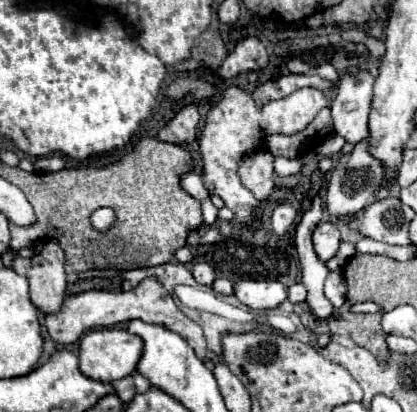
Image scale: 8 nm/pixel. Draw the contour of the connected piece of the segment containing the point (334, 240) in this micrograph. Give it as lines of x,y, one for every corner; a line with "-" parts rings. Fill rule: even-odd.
333,222
317,224
317,228
313,232
313,248
315,248
315,254
323,262
329,260
331,256
335,256
339,244
341,244
341,236
339,236
339,230

